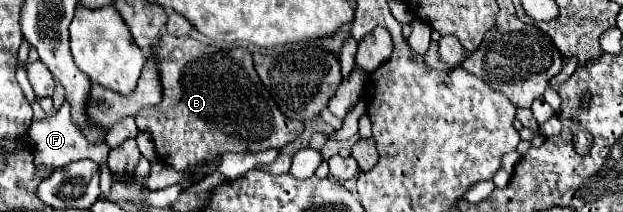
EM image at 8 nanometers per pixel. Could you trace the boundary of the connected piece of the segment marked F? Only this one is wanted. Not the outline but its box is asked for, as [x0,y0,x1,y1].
[28,101,109,170]

